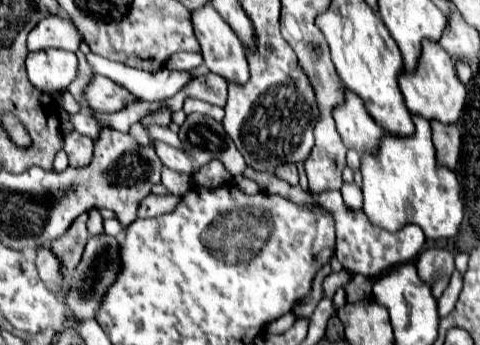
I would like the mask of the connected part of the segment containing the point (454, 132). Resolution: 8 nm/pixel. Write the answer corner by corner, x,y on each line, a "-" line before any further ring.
431,121
431,131
439,161
453,169
459,161
459,151
461,151
459,129
455,125
441,125
441,121

